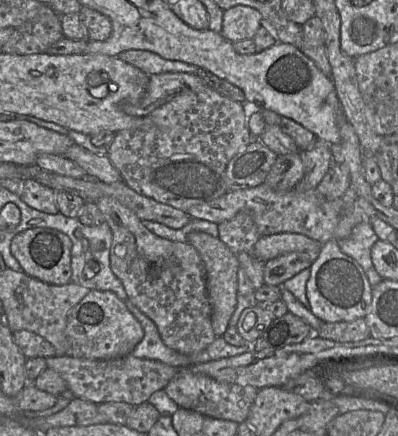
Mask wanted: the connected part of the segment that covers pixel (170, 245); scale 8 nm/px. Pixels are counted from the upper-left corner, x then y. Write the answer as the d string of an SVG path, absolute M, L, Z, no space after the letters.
M113 198L95 203L112 231L110 267L121 281L129 300L157 326L164 344L180 354L197 354L217 338L212 327L212 308L206 285L206 268L197 250L189 242L174 242L149 231L133 211Z

